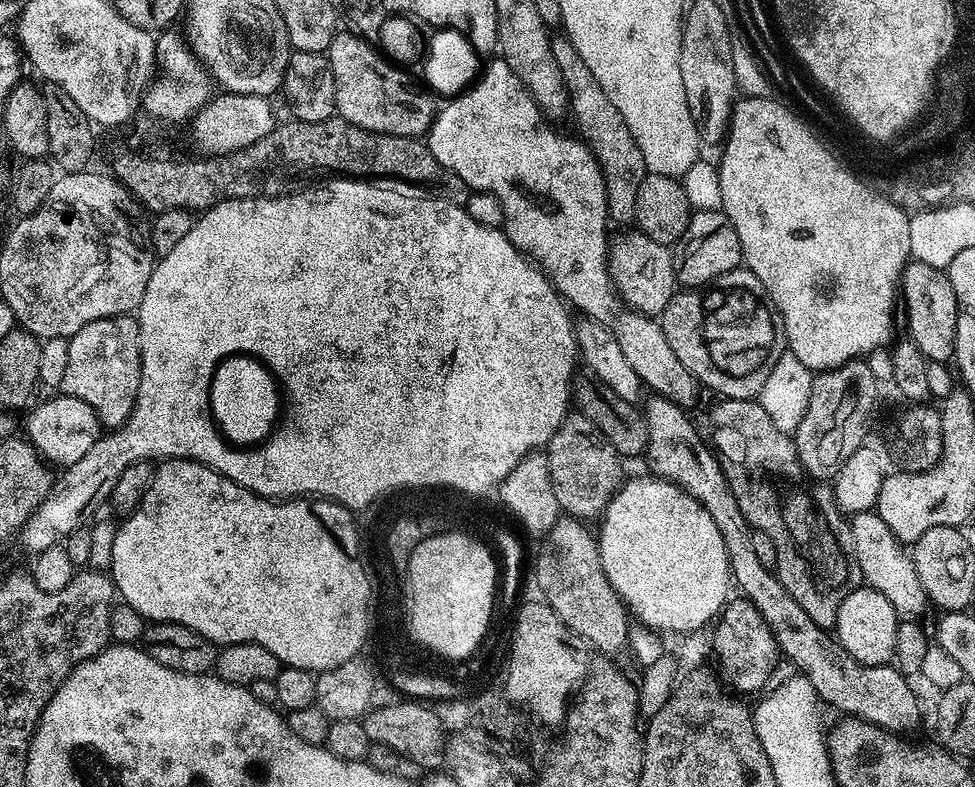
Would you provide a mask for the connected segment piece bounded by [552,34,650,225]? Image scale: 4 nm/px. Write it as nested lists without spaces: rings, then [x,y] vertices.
[[[563,34],[553,35],[552,50],[554,62],[562,72],[564,89],[568,92],[568,108],[576,115],[576,124],[580,127],[579,135],[595,153],[604,174],[608,219],[613,225],[631,225],[636,218],[634,205],[638,199],[638,186],[642,186],[642,178],[650,171],[646,166],[646,158],[642,158],[640,144],[634,142],[634,134],[630,134],[630,126],[626,126],[622,114],[618,114],[618,106],[606,98],[606,90],[598,86],[598,78],[590,74],[590,66],[582,62],[582,54],[574,50],[568,37]]]

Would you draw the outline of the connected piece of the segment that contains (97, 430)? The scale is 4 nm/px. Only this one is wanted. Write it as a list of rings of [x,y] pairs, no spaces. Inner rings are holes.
[[[63,394],[49,396],[52,396],[49,400],[42,401],[40,405],[37,403],[27,413],[29,416],[26,439],[29,444],[36,447],[37,452],[49,465],[60,464],[59,467],[65,469],[74,462],[78,462],[82,458],[82,454],[86,454],[86,450],[90,450],[90,446],[94,446],[94,442],[100,439],[102,425],[94,414],[94,410],[90,406],[86,406],[86,402],[82,402],[82,398]]]

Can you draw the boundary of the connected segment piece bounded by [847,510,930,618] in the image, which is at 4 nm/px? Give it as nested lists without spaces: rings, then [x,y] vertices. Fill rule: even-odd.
[[[869,510],[851,513],[847,527],[854,533],[854,554],[857,555],[863,583],[886,594],[886,598],[890,598],[894,606],[897,617],[919,617],[919,612],[930,604],[929,593],[924,591],[924,583],[918,578],[911,555],[901,547],[896,535],[886,526],[886,522],[882,522],[882,518],[874,510]]]

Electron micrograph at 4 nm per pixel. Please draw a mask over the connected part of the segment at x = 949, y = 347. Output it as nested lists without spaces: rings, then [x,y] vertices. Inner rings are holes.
[[[909,259],[900,273],[899,287],[902,289],[902,304],[908,315],[907,335],[922,350],[922,354],[933,365],[954,357],[954,338],[958,326],[958,302],[954,298],[954,286],[943,268],[928,266],[924,262]]]

